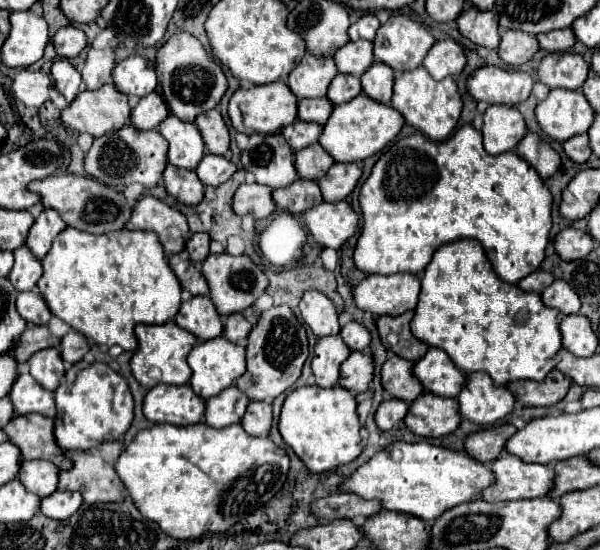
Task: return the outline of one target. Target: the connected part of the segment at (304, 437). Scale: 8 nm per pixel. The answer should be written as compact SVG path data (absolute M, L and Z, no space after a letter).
M304 385L294 389L284 401L278 429L284 441L312 473L332 471L340 465L352 463L362 451L356 399L340 385L332 389L322 389L318 385Z

